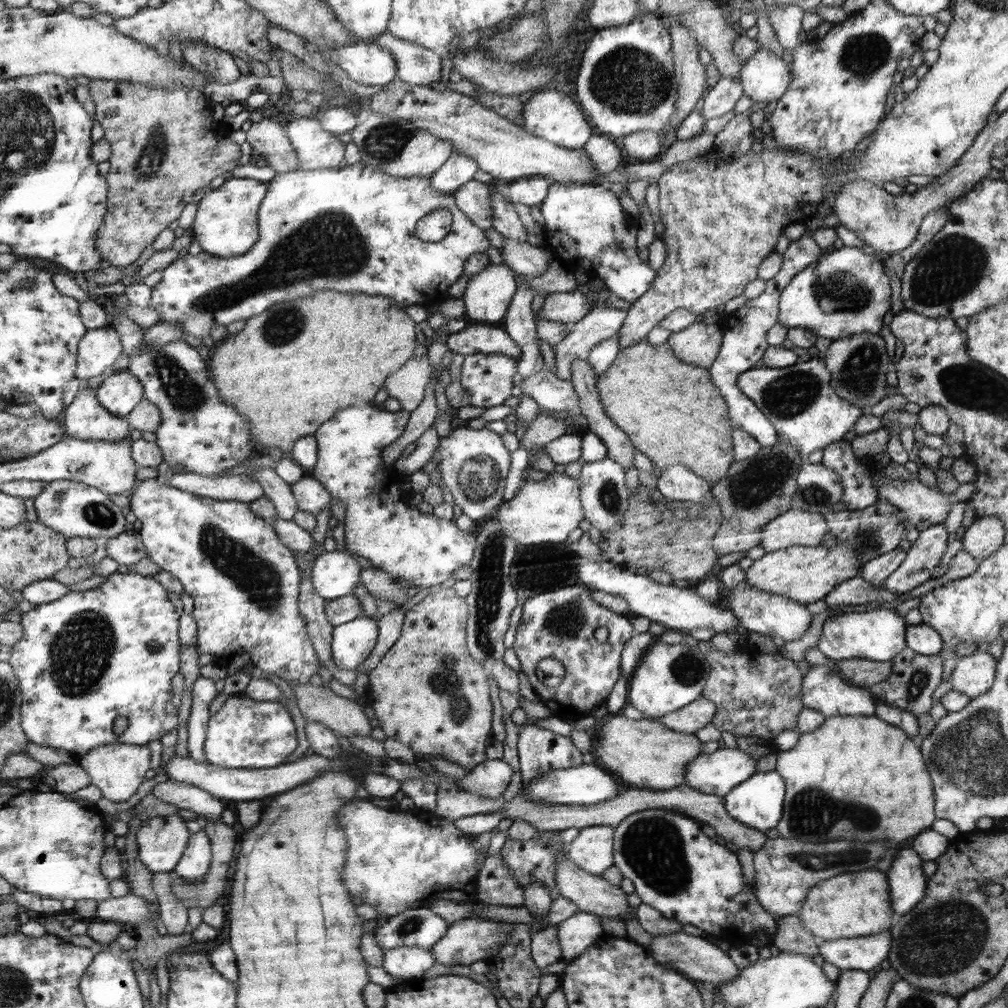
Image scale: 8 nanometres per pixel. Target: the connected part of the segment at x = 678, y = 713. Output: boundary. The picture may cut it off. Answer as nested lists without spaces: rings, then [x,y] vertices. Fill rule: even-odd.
[[[697,698],[690,705],[676,709],[673,713],[658,718],[664,726],[679,733],[696,733],[700,728],[708,726],[716,716],[717,703],[707,698]]]

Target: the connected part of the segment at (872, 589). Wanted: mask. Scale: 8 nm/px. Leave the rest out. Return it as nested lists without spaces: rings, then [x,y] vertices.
[[[860,576],[850,578],[835,587],[825,598],[827,605],[832,608],[842,605],[864,605],[872,602],[890,603],[895,602],[901,596],[884,588],[878,589]]]

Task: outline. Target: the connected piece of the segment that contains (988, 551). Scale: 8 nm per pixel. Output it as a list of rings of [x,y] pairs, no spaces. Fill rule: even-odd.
[[[994,516],[977,517],[972,526],[960,533],[966,553],[979,561],[989,558],[1004,544],[1003,522]]]

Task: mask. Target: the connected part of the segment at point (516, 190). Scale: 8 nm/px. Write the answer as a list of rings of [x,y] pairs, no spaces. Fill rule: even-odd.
[[[542,176],[519,178],[506,188],[507,200],[529,207],[540,206],[548,197],[551,185],[552,181]]]

